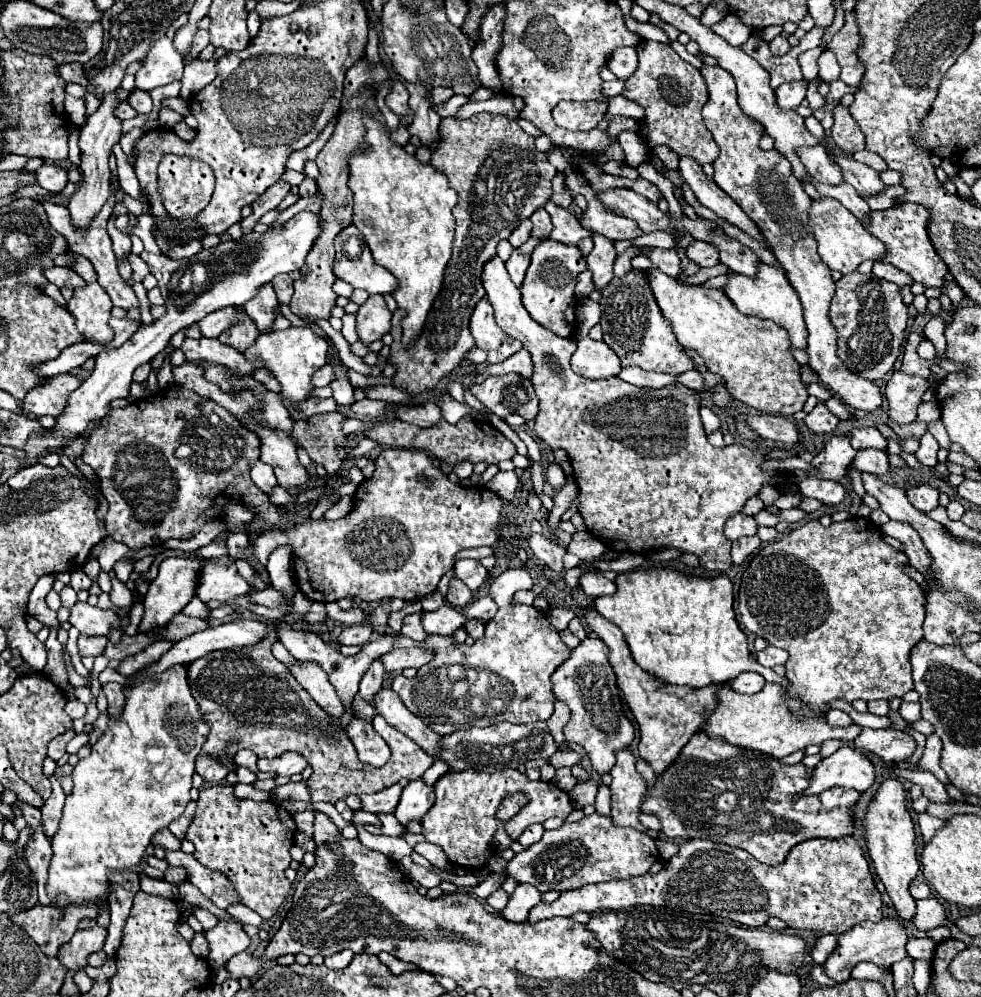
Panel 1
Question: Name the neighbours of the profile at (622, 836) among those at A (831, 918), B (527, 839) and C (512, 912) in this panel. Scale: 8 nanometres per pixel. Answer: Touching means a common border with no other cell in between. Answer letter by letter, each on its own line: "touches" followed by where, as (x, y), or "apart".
A: touches (604, 881)
B: touches (537, 841)
C: touches (532, 885)

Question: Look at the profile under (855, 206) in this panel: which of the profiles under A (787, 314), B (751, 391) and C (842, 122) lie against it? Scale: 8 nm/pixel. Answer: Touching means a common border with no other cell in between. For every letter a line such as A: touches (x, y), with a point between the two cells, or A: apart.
A: apart
B: apart
C: apart

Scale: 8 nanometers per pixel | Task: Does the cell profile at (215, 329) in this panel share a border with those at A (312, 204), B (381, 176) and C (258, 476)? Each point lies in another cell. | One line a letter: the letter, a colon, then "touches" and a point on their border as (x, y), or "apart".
A: apart
B: apart
C: apart

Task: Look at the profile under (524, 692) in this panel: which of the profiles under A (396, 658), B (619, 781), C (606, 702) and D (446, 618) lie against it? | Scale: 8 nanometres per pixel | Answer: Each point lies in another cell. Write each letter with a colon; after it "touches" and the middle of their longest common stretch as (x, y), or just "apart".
A: touches (421, 646)
B: apart
C: touches (555, 671)
D: touches (440, 635)

